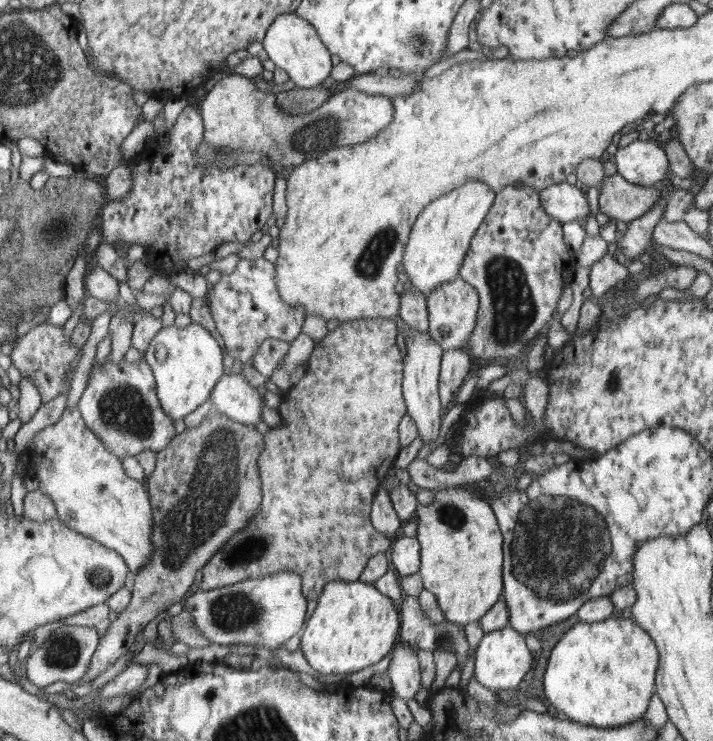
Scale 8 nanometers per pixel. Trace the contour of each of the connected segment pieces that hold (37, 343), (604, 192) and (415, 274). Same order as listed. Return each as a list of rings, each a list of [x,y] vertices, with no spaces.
[[[40,324],[34,326],[32,330],[26,332],[22,337],[14,342],[12,353],[9,355],[12,364],[21,372],[24,378],[30,378],[36,390],[40,392],[42,404],[58,398],[68,390],[68,372],[72,362],[76,360],[79,349],[70,343],[71,338],[64,337],[63,326],[51,326],[50,324]]]
[[[617,173],[613,176],[605,176],[599,189],[599,208],[615,222],[622,220],[624,223],[629,224],[636,218],[644,216],[646,212],[650,212],[660,202],[660,190],[656,190],[654,187],[642,187],[631,184]]]
[[[475,179],[425,206],[424,212],[412,226],[409,242],[406,244],[406,256],[402,261],[406,272],[404,277],[405,280],[410,280],[411,288],[418,288],[427,296],[444,282],[450,282],[457,277],[474,233],[484,224],[494,199],[494,190],[488,184]]]

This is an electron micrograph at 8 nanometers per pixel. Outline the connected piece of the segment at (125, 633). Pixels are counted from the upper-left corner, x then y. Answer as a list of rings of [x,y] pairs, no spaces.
[[[212,411],[196,427],[184,430],[186,440],[180,446],[168,446],[158,454],[156,470],[146,478],[149,486],[150,502],[153,502],[153,544],[155,554],[138,574],[131,577],[131,602],[118,613],[118,617],[110,623],[106,635],[99,640],[96,652],[92,656],[90,665],[82,677],[82,682],[90,682],[112,665],[127,651],[134,648],[136,636],[142,633],[145,626],[156,618],[160,612],[186,598],[195,589],[196,572],[205,569],[205,566],[229,542],[234,534],[249,526],[254,514],[261,508],[264,491],[261,489],[260,467],[257,458],[265,452],[266,433],[258,430],[257,425],[243,425],[234,422],[226,414]]]

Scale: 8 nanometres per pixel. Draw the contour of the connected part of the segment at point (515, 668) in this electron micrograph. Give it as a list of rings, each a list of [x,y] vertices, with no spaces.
[[[509,625],[484,633],[475,650],[476,664],[473,676],[491,691],[516,689],[534,662],[530,650],[524,644],[524,636],[520,636],[520,632]]]

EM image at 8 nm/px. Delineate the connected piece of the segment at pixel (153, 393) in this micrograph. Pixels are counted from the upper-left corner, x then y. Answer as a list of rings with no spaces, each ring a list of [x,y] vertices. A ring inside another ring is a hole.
[[[107,357],[103,365],[92,362],[92,370],[77,408],[89,429],[106,446],[110,446],[110,451],[118,454],[118,458],[136,456],[146,450],[158,453],[174,438],[172,418],[158,399],[156,376],[144,358],[134,362],[122,358],[112,363]]]

